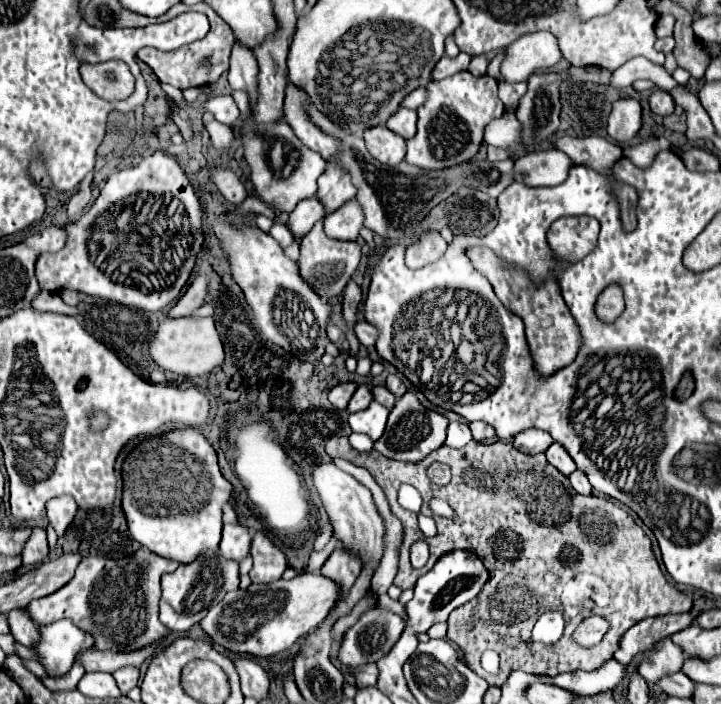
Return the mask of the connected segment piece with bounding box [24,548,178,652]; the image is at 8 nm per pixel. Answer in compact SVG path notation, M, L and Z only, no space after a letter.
M140 548L134 556L124 560L108 560L102 556L82 558L74 578L58 592L30 602L24 610L30 614L36 626L48 626L50 622L68 618L80 630L94 638L96 650L110 652L134 652L154 642L160 642L168 628L158 620L160 578L166 572L174 572L178 562L158 558L158 554Z

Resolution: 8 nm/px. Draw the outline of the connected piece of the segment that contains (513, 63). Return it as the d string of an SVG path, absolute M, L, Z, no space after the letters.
M534 32L518 38L506 48L502 62L502 80L522 82L530 74L554 66L562 58L558 40L550 32Z

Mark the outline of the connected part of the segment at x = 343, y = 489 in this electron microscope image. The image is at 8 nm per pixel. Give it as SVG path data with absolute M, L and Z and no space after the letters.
M332 462L316 464L316 468L312 472L312 478L314 478L314 486L316 486L316 490L318 490L320 498L322 498L322 504L326 508L326 512L328 512L328 518L332 520L334 536L338 540L342 540L342 546L346 546L348 550L358 552L362 562L368 562L368 560L380 562L384 522L382 522L380 514L376 512L370 490L366 486L362 486L350 474L336 468Z

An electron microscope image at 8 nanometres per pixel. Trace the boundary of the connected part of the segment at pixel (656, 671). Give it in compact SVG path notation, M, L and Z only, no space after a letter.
M662 638L654 644L654 650L646 654L642 664L638 666L638 672L646 678L646 682L658 682L662 676L678 672L684 664L682 648L672 642L672 638Z

